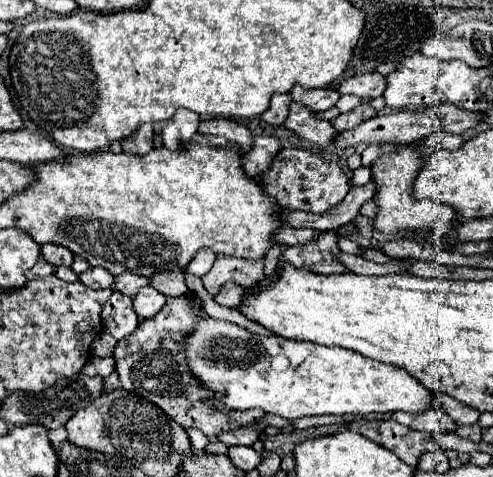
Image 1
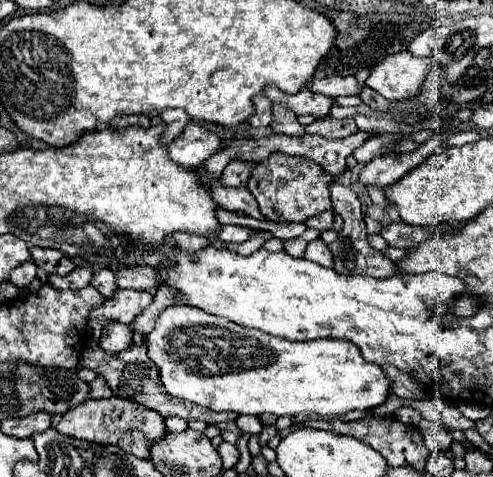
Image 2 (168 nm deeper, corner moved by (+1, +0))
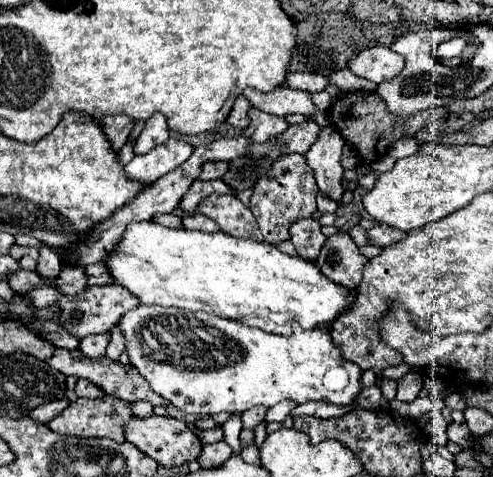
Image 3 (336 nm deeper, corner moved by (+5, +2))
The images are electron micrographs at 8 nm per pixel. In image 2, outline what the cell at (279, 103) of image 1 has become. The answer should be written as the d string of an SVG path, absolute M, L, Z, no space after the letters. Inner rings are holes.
M258 95L254 97L254 105L256 105L256 113L250 117L250 125L252 127L270 127L274 115L272 115L272 101L266 99L266 95Z

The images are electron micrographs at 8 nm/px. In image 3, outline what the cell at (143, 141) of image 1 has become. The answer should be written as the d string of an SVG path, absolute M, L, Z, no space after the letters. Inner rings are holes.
M126 115L106 116L98 120L106 139L112 143L112 149L118 151L128 140L130 131L134 128L135 122Z

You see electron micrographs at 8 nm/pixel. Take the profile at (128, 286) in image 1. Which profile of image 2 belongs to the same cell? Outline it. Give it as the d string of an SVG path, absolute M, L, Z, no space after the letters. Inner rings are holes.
M98 269L98 271L94 273L94 279L92 279L90 285L94 285L102 295L108 295L108 297L116 295L116 291L118 291L116 275L114 275L112 269Z

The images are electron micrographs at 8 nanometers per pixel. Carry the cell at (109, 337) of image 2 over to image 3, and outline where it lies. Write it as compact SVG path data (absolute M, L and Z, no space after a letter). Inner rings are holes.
M102 333L102 335L88 335L88 337L80 339L78 349L80 349L86 357L90 357L90 359L98 359L98 357L104 355L108 341L110 341L110 335L108 335L108 333Z

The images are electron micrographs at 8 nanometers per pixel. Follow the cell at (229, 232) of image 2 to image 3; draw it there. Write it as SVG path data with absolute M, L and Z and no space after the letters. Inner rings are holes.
M200 213L192 215L192 217L182 217L182 225L186 229L198 229L198 231L218 231L218 225L214 225L214 221L210 221L208 217L202 217Z

